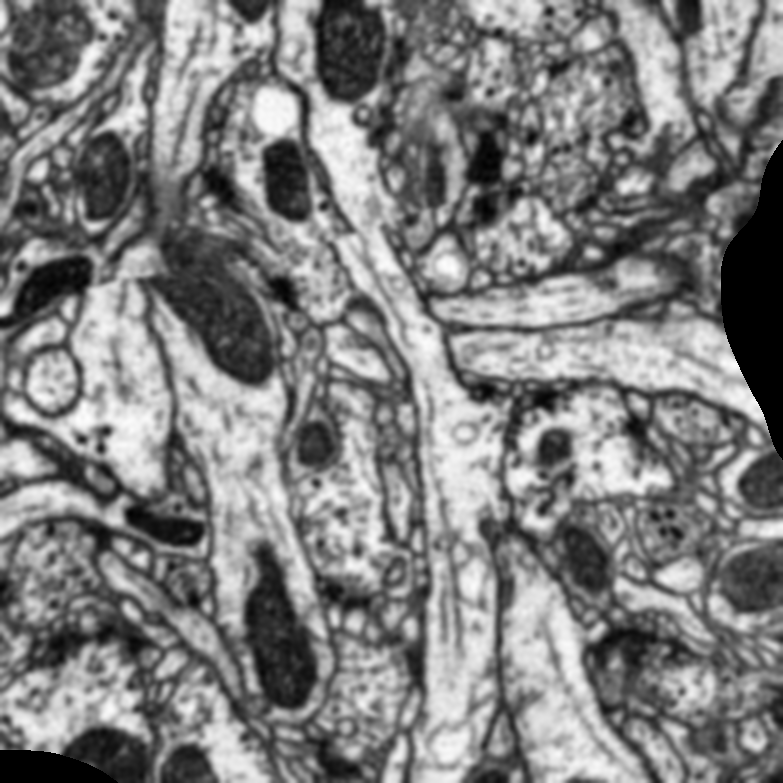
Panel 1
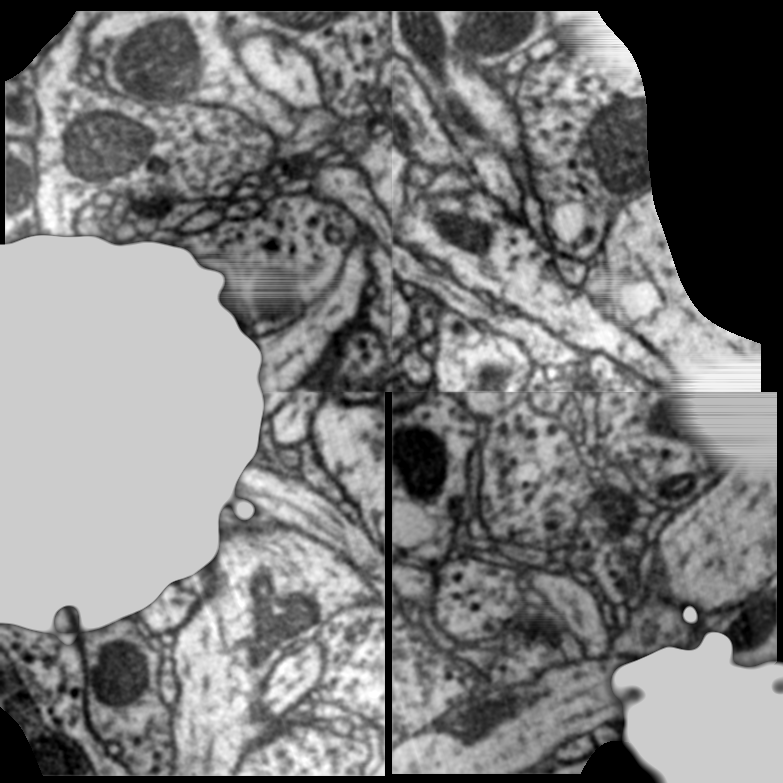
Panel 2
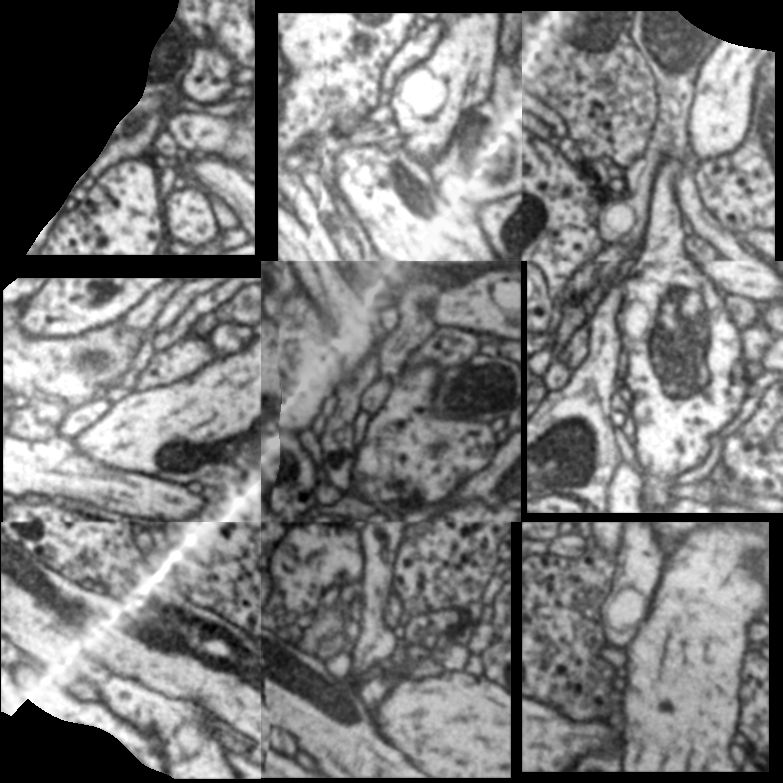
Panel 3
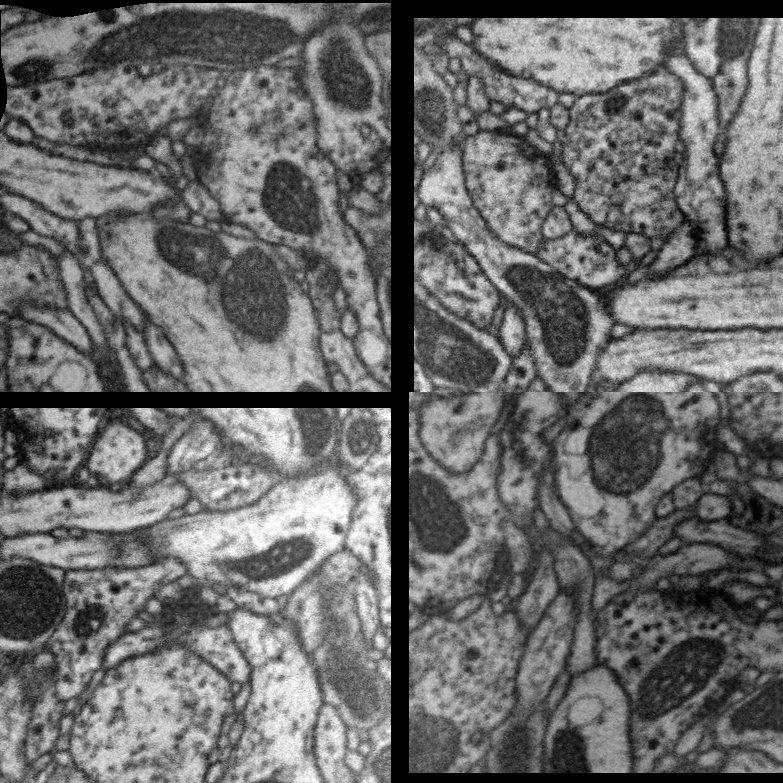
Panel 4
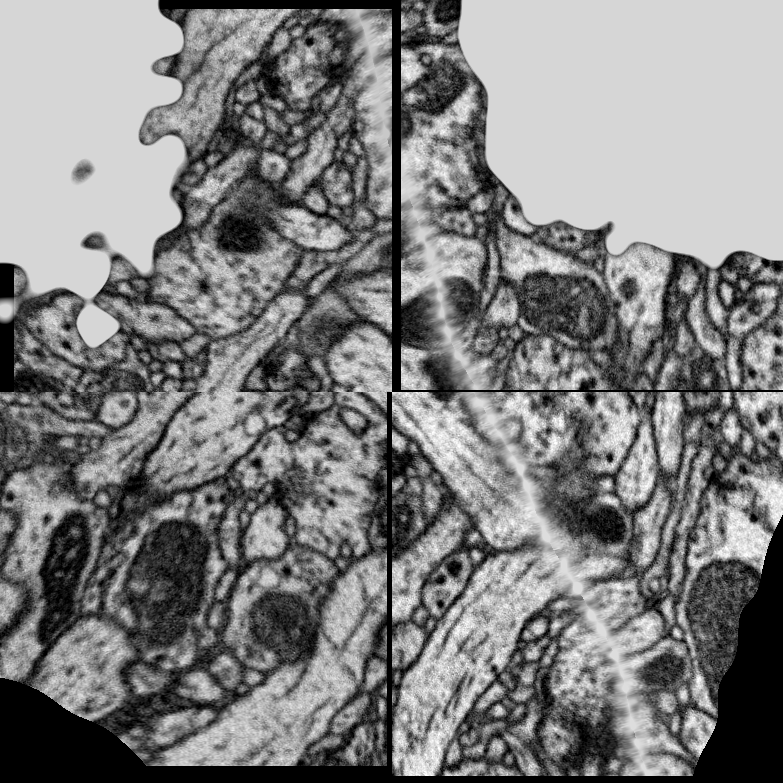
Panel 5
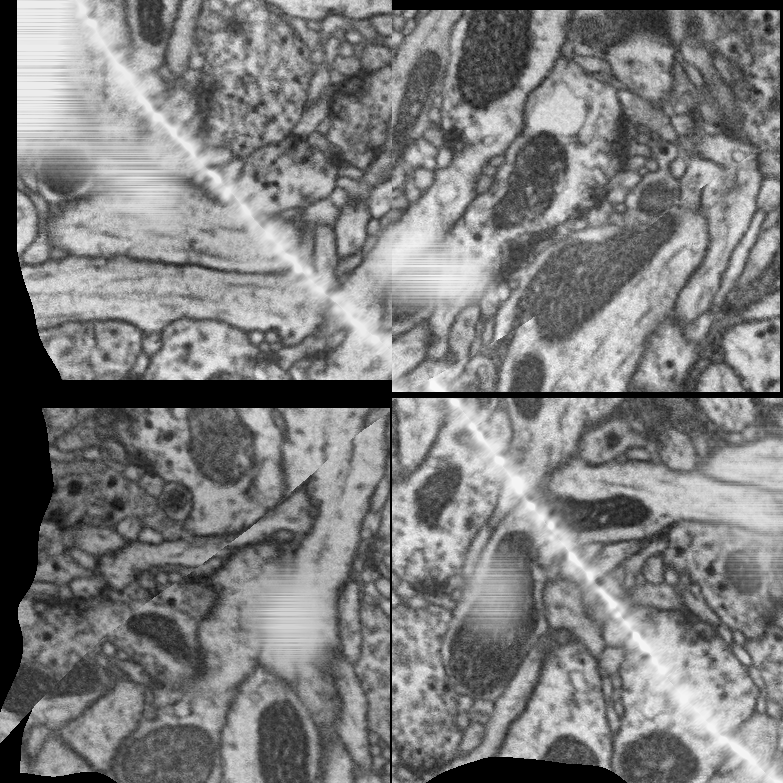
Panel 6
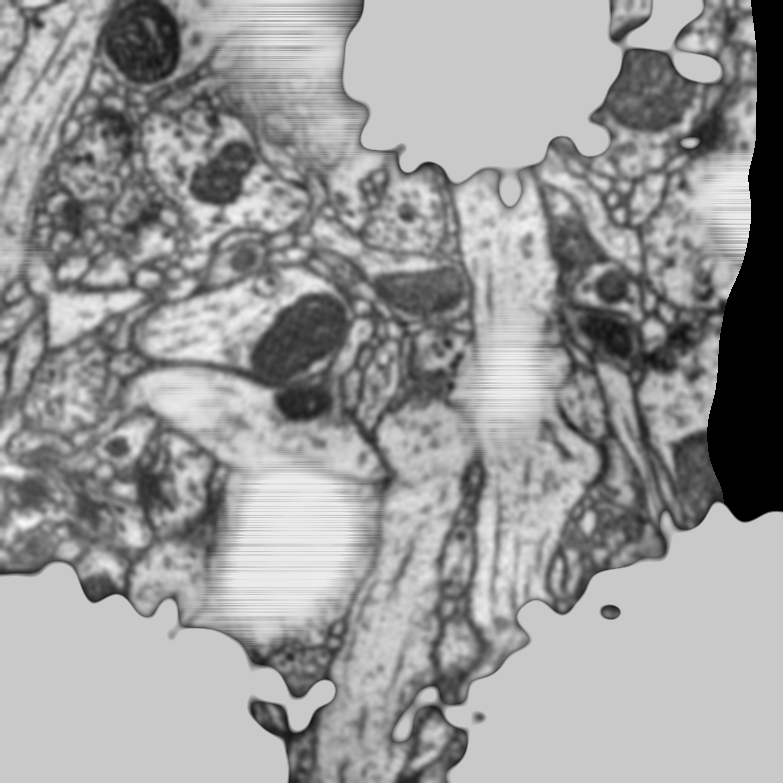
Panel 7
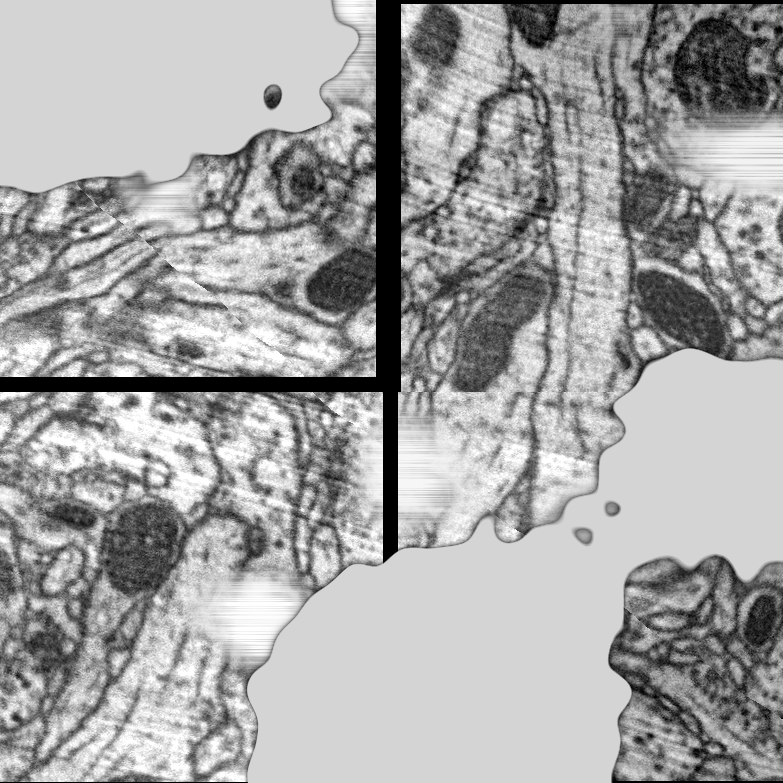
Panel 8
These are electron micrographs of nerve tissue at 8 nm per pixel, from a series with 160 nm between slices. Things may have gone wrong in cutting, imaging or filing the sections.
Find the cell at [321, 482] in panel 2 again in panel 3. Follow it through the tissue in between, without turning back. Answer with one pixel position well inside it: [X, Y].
[417, 325]

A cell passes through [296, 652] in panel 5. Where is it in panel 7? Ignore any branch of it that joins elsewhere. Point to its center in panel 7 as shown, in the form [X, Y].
[297, 676]

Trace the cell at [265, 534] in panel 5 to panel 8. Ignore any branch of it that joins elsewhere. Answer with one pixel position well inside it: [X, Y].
[326, 557]

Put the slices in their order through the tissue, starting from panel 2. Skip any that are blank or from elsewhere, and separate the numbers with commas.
2, 3, 4, 6, 1, 8, 7, 5

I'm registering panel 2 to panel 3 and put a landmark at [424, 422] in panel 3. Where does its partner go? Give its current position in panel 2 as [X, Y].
[400, 464]

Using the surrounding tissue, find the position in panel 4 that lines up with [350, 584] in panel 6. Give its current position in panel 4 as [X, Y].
[515, 600]

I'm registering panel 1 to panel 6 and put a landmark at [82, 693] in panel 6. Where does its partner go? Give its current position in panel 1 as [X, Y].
[681, 755]

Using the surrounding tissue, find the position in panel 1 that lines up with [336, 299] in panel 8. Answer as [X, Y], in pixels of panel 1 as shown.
[375, 325]

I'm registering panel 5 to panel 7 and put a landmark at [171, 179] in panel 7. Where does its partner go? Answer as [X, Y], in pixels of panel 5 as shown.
[370, 127]

